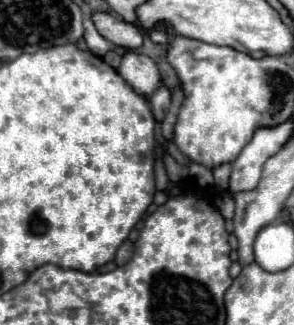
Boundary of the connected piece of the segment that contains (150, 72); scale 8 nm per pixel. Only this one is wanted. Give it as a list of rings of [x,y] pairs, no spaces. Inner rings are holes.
[[[126,52],[122,56],[122,64],[118,68],[120,76],[138,92],[144,96],[152,96],[152,92],[160,86],[160,72],[152,58]]]

